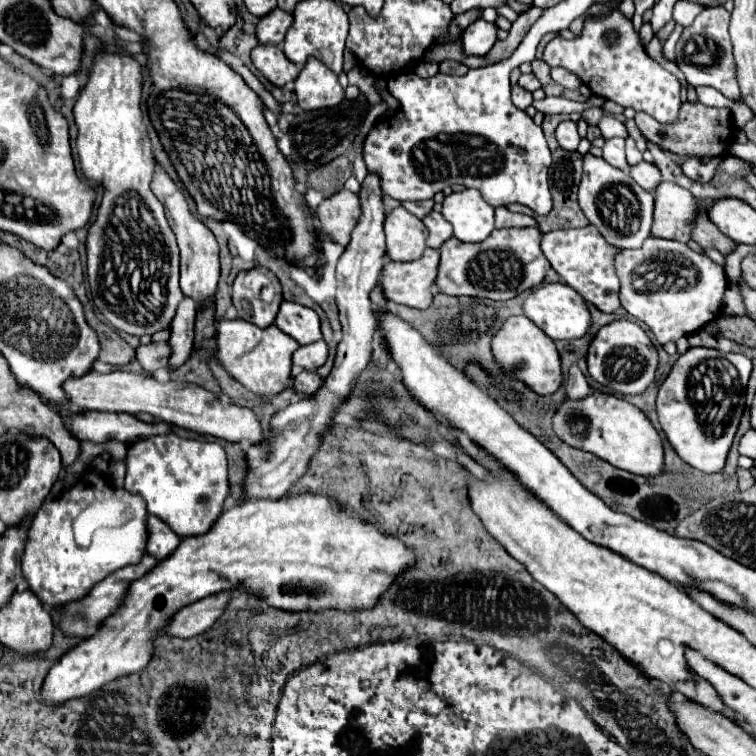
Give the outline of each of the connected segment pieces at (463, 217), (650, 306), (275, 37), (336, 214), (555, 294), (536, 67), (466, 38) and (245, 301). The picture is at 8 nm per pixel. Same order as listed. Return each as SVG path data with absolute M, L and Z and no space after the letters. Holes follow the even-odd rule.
M461 190L445 196L441 214L453 226L453 236L461 242L483 242L493 232L493 206L489 206L477 190Z
M649 236L645 240L643 248L639 248L639 250L619 250L619 254L615 256L615 270L617 270L617 276L621 280L621 306L631 316L645 322L645 326L655 334L659 344L665 344L669 340L675 342L681 336L689 336L689 334L701 330L705 324L709 324L711 320L715 320L719 316L723 292L727 288L725 270L721 266L717 266L715 262L711 262L705 254L693 252L683 242ZM661 252L673 254L673 256L683 256L683 258L687 258L691 262L693 268L697 264L697 282L693 286L683 288L683 290L665 290L665 288L659 288L655 292L639 292L639 290L635 290L633 288L633 270L637 266L641 266L645 260L651 260L653 256L657 256Z
M275 8L267 16L259 18L259 24L257 24L259 44L281 46L283 40L285 40L285 32L287 32L287 28L291 24L293 24L293 16L287 14L287 12L283 12L281 8Z
M341 190L317 206L315 210L317 230L323 232L329 240L347 246L349 234L355 228L359 214L361 214L359 196L349 190Z
M543 284L539 288L535 288L525 304L523 304L523 312L529 320L533 320L551 340L575 340L581 338L589 326L591 326L591 314L587 310L585 300L567 284Z
M533 60L531 62L533 66L533 74L539 78L541 84L549 84L551 82L551 76L549 76L549 66L543 62L543 60Z
M483 18L469 24L461 34L461 52L465 56L485 56L497 42L497 26Z
M239 272L235 282L233 282L233 306L237 308L239 318L259 326L259 328L267 328L275 322L275 316L279 312L279 304L281 304L281 292L275 292L275 298L271 302L259 300L255 298L253 290L245 288L243 284L245 274Z

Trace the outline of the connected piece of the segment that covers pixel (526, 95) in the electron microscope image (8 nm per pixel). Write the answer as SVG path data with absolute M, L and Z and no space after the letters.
M515 84L515 86L511 88L511 94L513 94L513 104L515 104L517 108L521 108L521 110L525 110L527 106L531 106L531 102L533 102L531 92L525 90L525 88L521 88L519 84Z

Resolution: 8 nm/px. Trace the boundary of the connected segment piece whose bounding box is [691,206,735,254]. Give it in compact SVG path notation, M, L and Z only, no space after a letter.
M705 206L699 208L697 212L697 220L695 220L695 228L691 238L699 244L699 246L713 246L723 254L731 252L731 246L735 246L735 242L731 238L727 238L709 218L707 218L707 210Z

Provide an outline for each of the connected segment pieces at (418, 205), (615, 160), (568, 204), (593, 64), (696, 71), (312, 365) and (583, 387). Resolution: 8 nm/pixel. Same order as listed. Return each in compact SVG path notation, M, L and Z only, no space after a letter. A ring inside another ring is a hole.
M427 200L427 202L403 202L401 206L403 206L405 210L409 210L413 216L423 218L425 214L431 212L431 208L433 208L433 200Z
M623 138L605 140L603 160L609 162L611 166L615 166L615 168L627 172L627 170L629 170L629 164L627 164L627 160L625 160L625 140L623 140Z
M545 114L543 120L543 134L549 142L549 150L553 154L553 166L551 166L551 194L553 194L553 210L549 216L539 216L539 214L531 214L541 232L551 232L551 230L559 230L559 228L583 228L589 224L589 220L583 216L579 204L577 204L577 188L581 182L581 156L577 152L567 152L563 148L559 148L557 140L555 140L555 128L557 124L563 120L563 114Z
M613 10L609 16L603 18L585 20L579 38L553 38L543 52L543 60L551 68L567 68L593 94L613 100L623 108L631 106L633 110L641 110L661 124L671 124L677 120L677 112L681 106L681 82L677 80L677 76L673 76L661 64L647 56L645 48L639 42L639 34L633 30L631 20L627 20L619 10ZM607 32L615 32L617 40L607 42Z
M723 6L707 8L703 10L691 26L687 26L677 42L677 66L685 74L685 80L691 86L709 86L719 90L729 100L739 100L739 86L735 80L735 62L731 52L731 40L729 40L729 12Z
M323 340L313 342L309 346L301 346L293 354L293 364L305 370L317 370L319 366L325 364L325 360L327 360L327 344Z
M573 364L569 368L569 378L567 378L567 396L573 400L585 398L589 394L589 384L587 378L583 376L583 372L579 370L577 364Z

